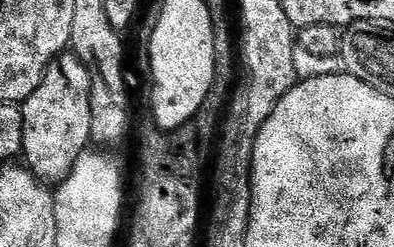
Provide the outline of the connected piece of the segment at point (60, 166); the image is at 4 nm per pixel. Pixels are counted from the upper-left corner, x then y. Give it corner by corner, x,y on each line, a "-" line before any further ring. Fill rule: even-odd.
71,53
58,55
42,77
42,85
22,104
24,113
23,162
45,185
59,185
74,169
78,157
89,150
92,139
90,73

